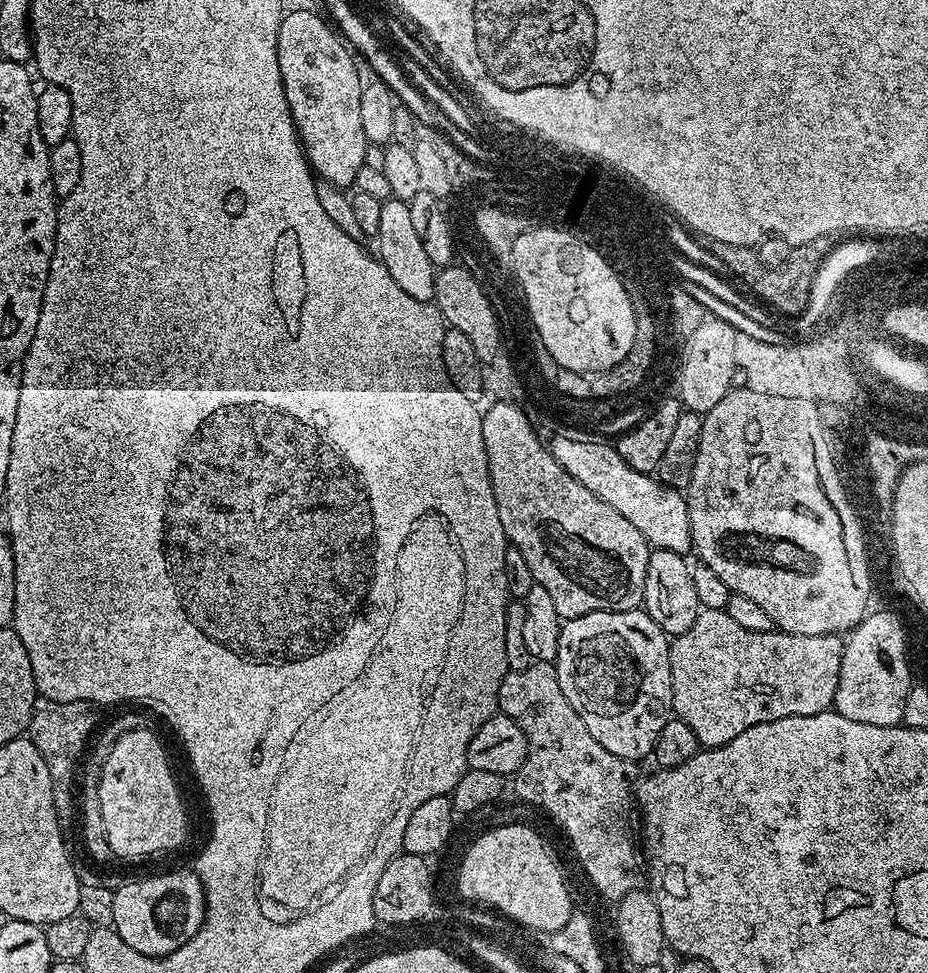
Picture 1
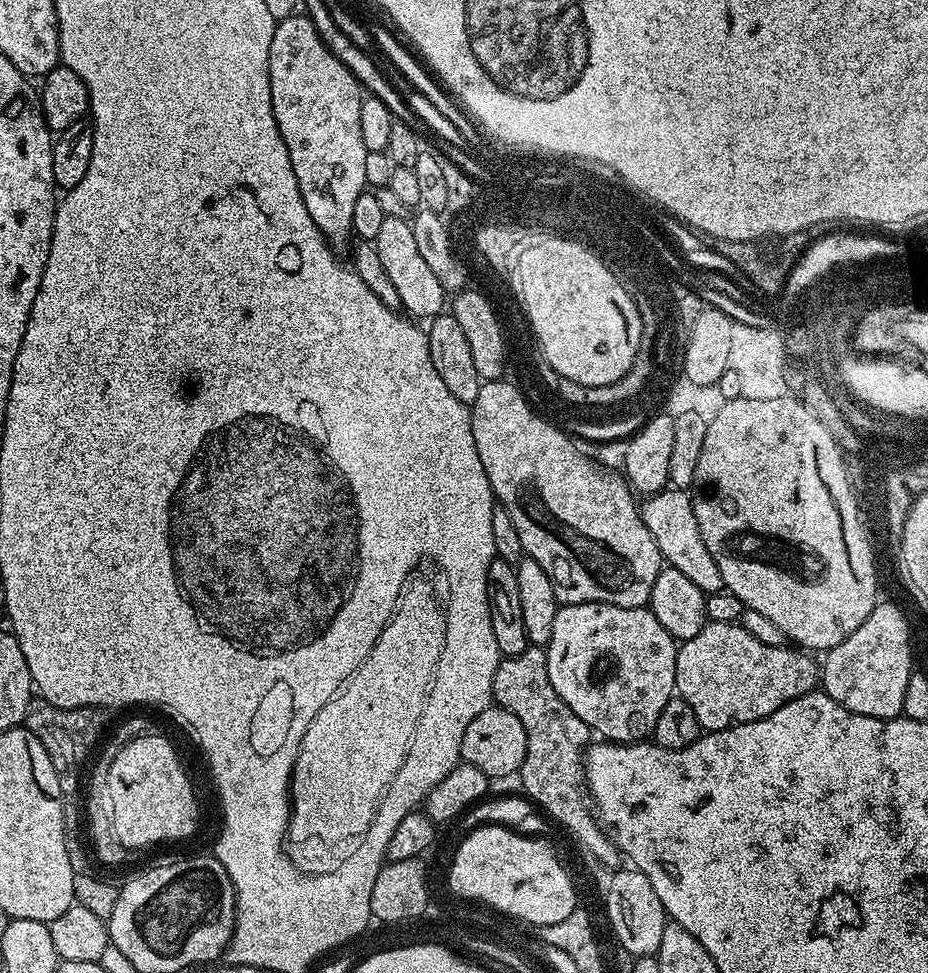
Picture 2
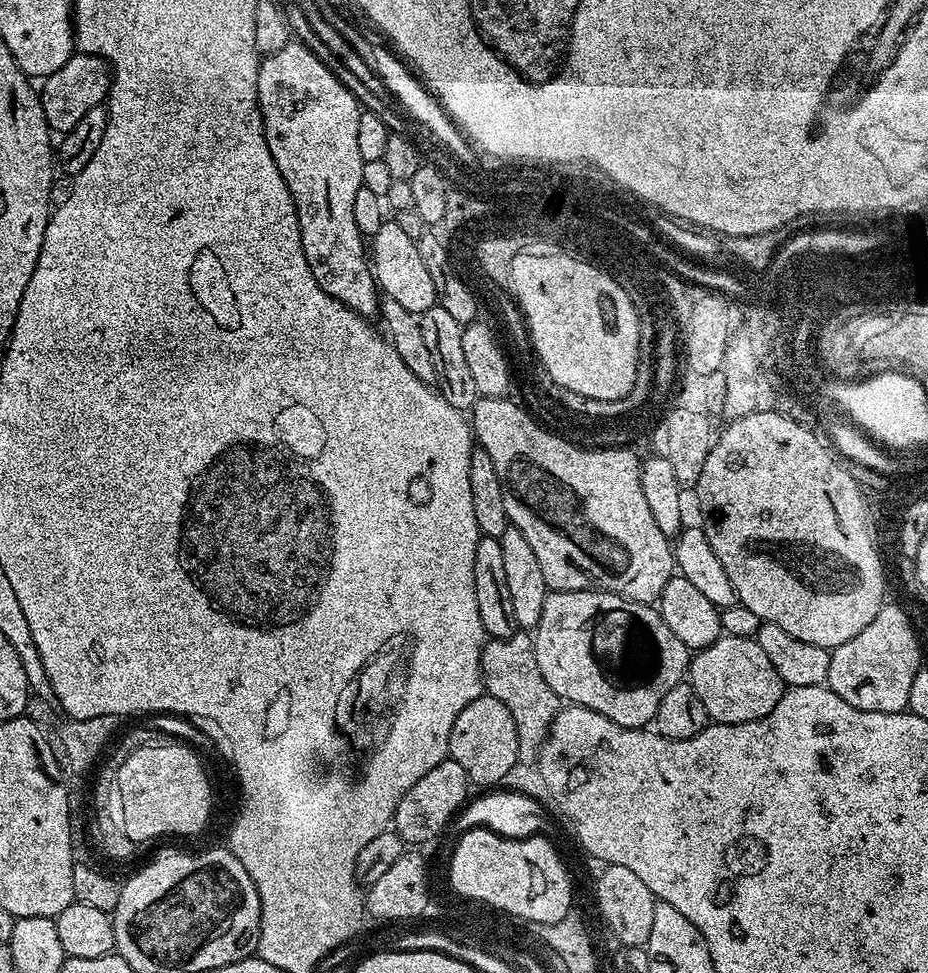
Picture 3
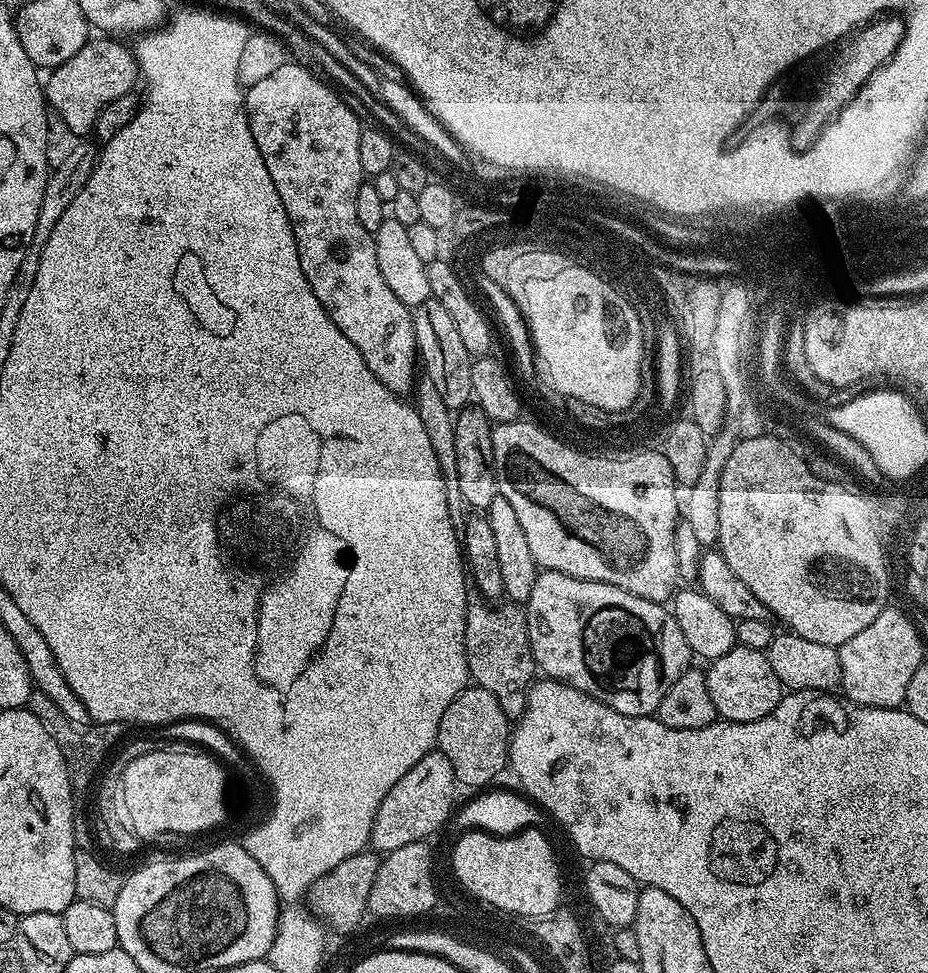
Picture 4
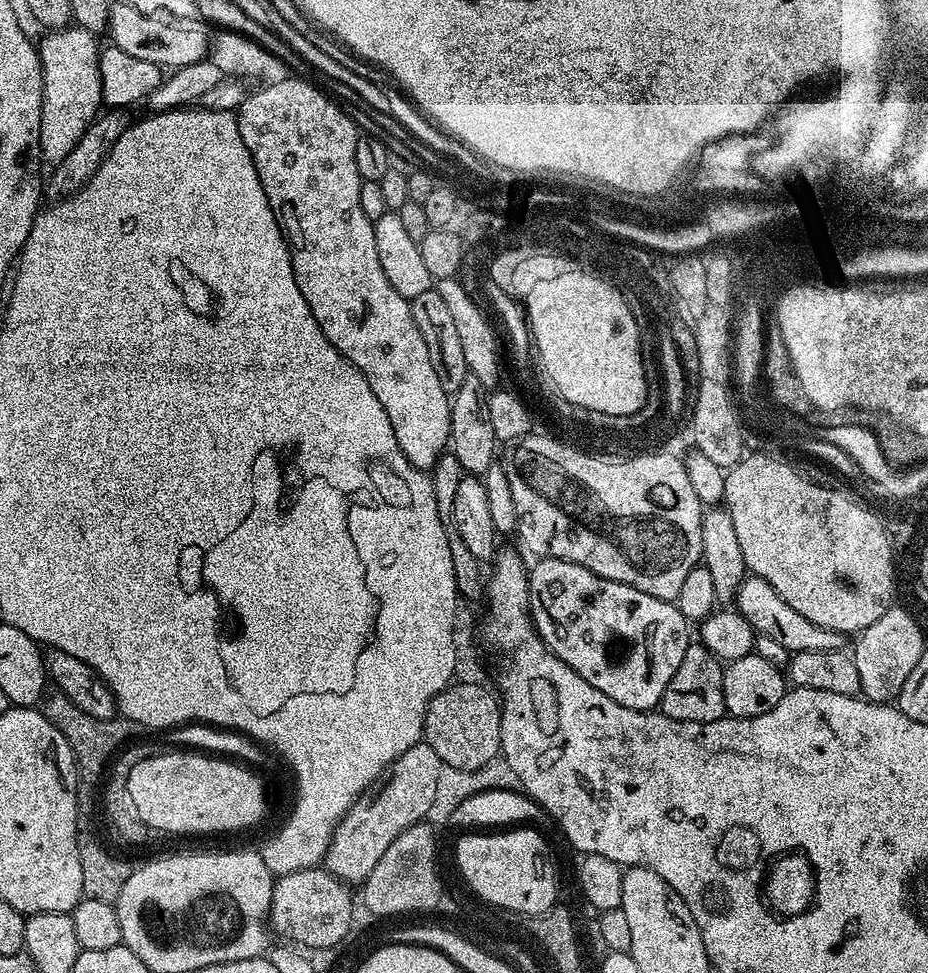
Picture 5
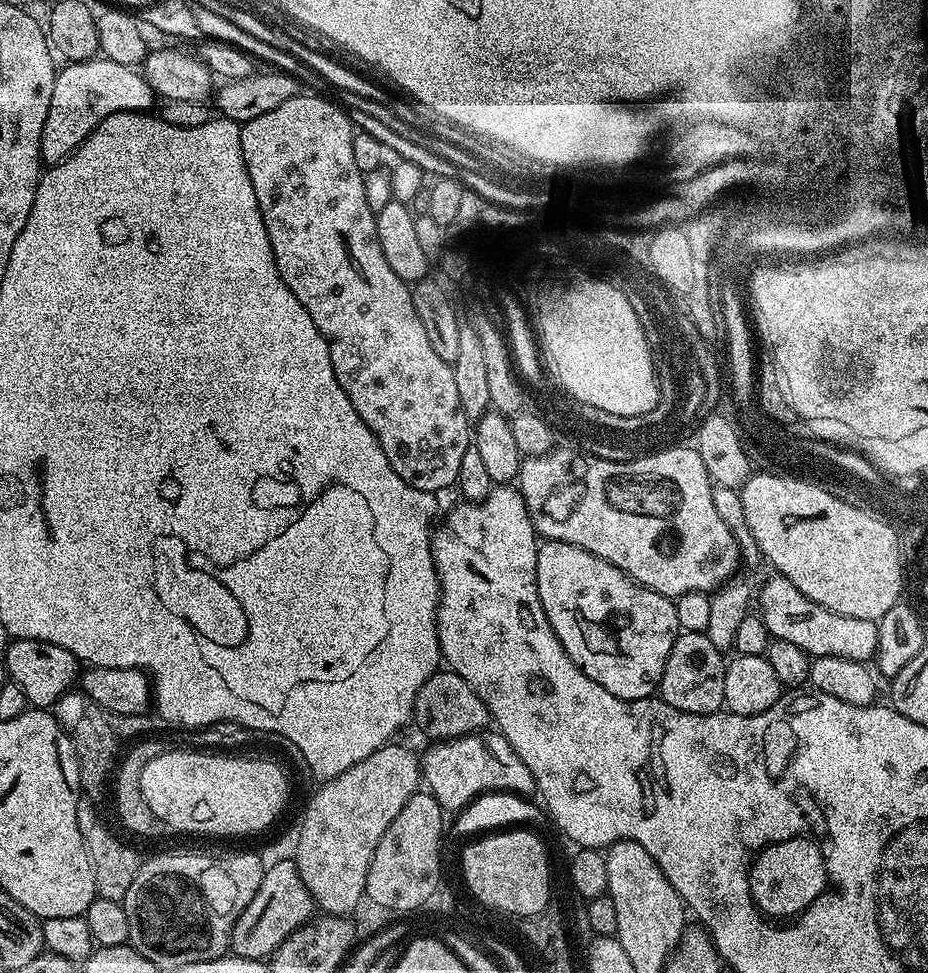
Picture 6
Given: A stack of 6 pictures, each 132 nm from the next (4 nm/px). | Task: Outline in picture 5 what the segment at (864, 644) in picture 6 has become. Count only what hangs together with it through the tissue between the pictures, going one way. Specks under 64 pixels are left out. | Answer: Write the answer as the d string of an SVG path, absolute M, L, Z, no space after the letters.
M745 575L740 589L736 591L734 608L742 614L742 618L746 618L746 622L750 622L756 633L766 638L774 638L774 642L782 642L782 646L786 646L790 654L806 650L834 650L845 647L845 633L826 630L826 626L818 626L810 622L810 618L798 614L798 610L787 604L778 594L778 590L774 590L774 586L770 586L770 582L766 582L766 578L761 576Z

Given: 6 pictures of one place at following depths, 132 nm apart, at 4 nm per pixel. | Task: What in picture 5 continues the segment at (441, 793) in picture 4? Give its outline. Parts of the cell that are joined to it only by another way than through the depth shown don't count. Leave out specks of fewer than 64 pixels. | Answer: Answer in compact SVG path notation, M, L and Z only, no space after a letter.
M423 742L410 746L406 754L397 756L379 787L359 796L351 810L341 818L323 858L328 871L349 886L363 885L370 870L378 866L378 858L390 850L390 842L394 842L402 830L429 819L431 812L428 811L435 806L436 795L440 792L440 772L442 765L438 754Z

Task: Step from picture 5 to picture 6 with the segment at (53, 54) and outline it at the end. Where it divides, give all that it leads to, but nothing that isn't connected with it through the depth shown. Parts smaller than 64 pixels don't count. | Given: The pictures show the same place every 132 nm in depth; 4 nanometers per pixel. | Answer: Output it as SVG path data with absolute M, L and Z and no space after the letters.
M93 58L65 63L56 73L50 110L42 126L40 158L45 165L61 164L102 121L115 112L143 113L154 101L152 87L133 65Z

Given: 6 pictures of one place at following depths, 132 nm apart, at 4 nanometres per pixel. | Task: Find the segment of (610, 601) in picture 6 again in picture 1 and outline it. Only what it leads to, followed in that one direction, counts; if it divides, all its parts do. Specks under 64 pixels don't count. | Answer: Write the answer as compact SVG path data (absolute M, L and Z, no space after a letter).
M643 610L595 612L561 623L558 654L554 661L558 686L562 686L562 694L566 694L570 706L578 710L578 718L586 722L586 730L590 730L610 754L618 754L618 758L640 762L643 756L651 757L658 734L662 734L662 726L673 719L669 643L668 633Z

